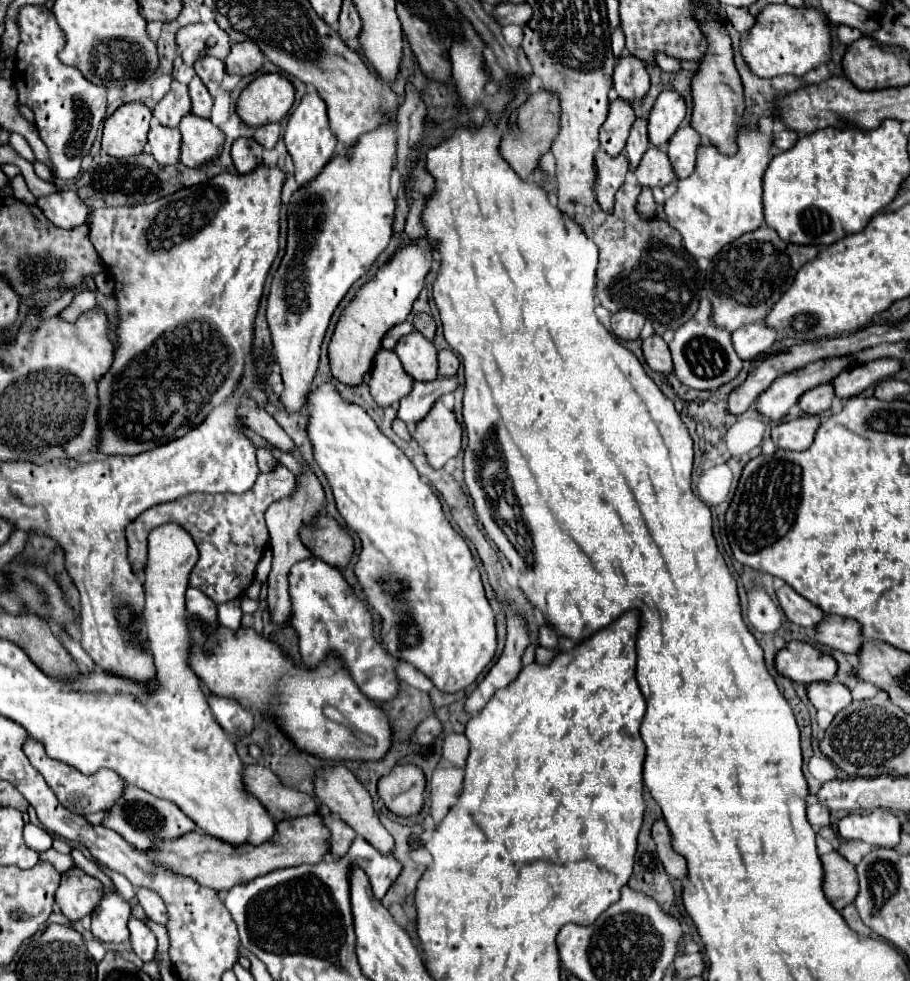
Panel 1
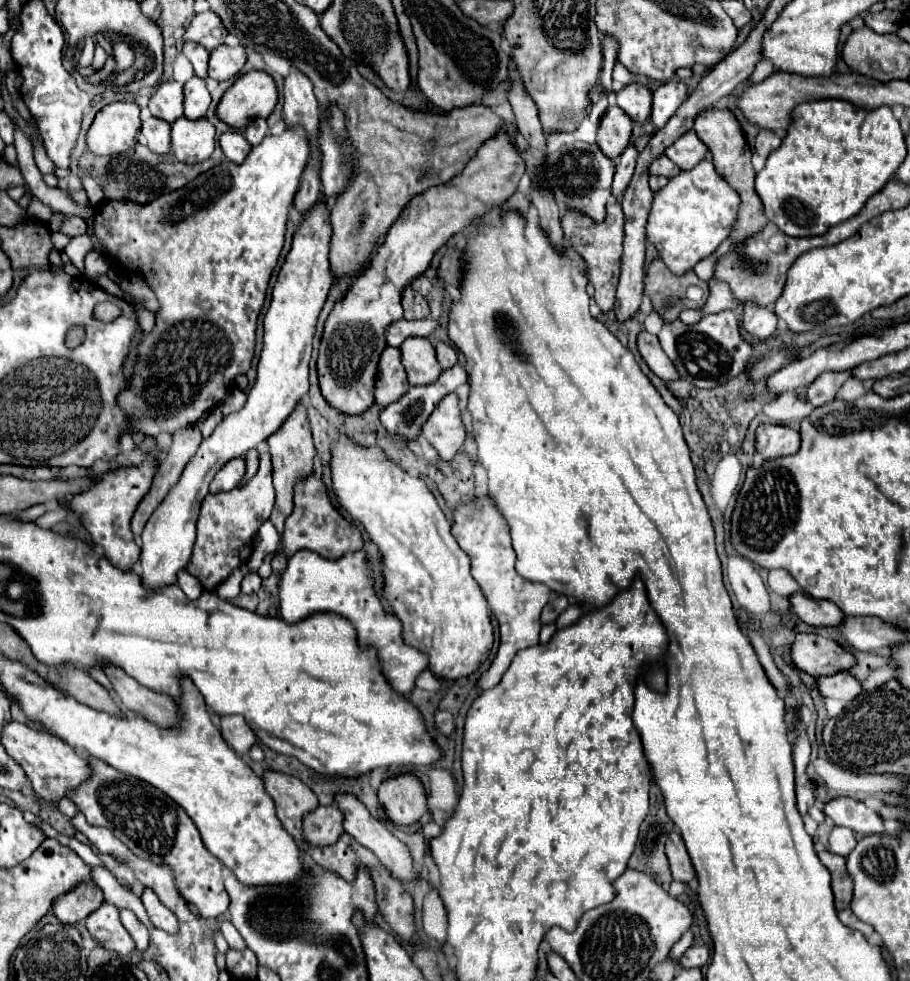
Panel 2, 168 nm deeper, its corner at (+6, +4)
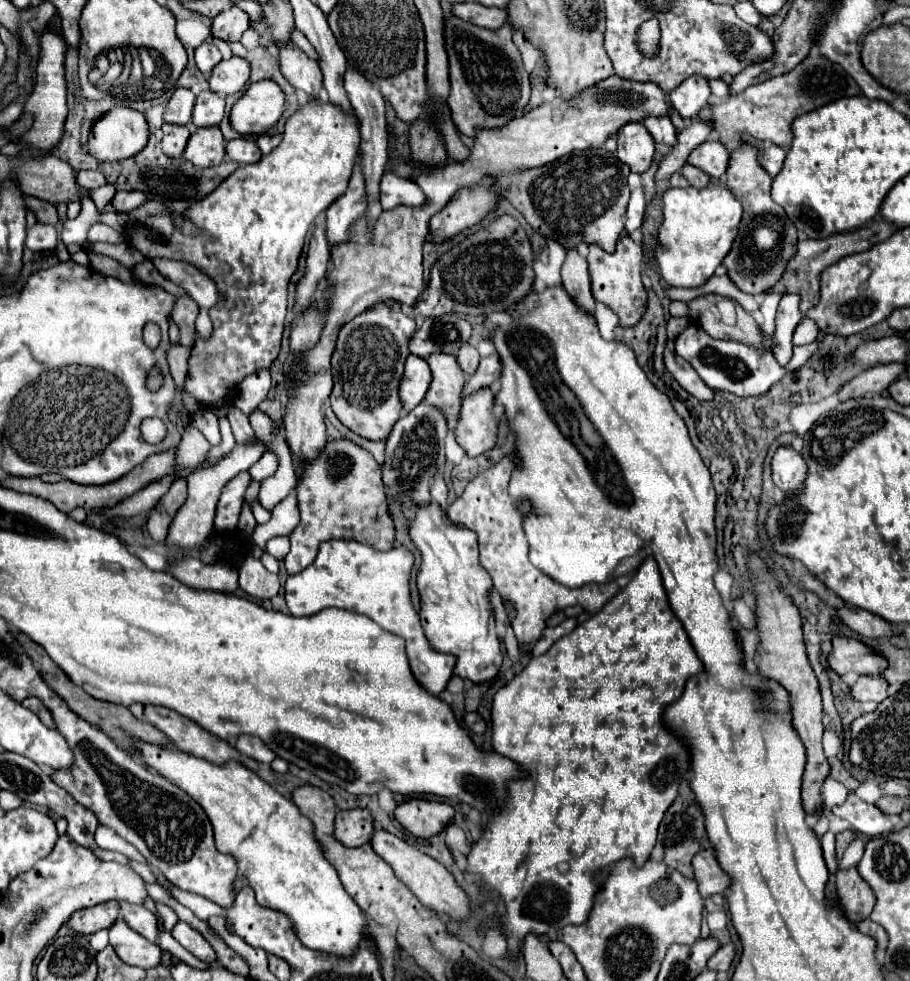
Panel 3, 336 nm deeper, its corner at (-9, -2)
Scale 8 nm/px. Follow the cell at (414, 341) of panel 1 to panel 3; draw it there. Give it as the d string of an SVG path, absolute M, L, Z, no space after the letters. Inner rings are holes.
M435 352L427 358L429 366L431 366L431 386L425 394L425 402L435 404L437 408L441 408L449 418L449 430L453 432L455 424L457 424L457 414L461 408L461 390L465 384L465 376L463 370L459 368L455 356L451 354L443 354L443 352Z

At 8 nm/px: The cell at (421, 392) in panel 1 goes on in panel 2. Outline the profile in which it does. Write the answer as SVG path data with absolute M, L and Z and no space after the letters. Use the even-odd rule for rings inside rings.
M456 364L456 366L448 368L448 370L444 370L436 382L432 382L432 384L428 384L428 386L414 386L414 388L410 388L400 400L396 400L396 402L392 402L390 406L386 406L386 408L382 410L382 414L380 414L380 422L382 422L382 426L388 430L388 434L390 434L392 438L396 438L396 440L400 440L400 442L416 440L416 438L422 434L424 422L430 418L430 414L432 414L434 408L440 404L440 400L442 400L446 394L454 392L460 384L466 384L466 382L468 382L468 372L466 372L460 364Z

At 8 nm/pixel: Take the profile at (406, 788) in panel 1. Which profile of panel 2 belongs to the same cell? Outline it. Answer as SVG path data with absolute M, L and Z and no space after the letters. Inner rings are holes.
M412 774L384 780L378 790L378 800L386 816L398 826L410 826L428 812L426 790Z

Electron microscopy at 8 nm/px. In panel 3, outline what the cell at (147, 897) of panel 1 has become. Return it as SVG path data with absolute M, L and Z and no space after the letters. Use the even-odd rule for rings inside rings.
M179 920L179 922L173 926L171 934L173 934L173 938L175 938L185 950L189 950L195 958L199 958L199 960L203 960L203 962L209 962L209 964L217 960L215 950L211 948L211 944L209 944L197 930L193 930L187 922Z

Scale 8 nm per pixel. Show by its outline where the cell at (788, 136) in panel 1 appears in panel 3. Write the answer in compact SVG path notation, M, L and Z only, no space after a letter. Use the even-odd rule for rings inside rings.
M771 144L771 146L763 152L763 160L761 160L763 168L765 168L771 176L777 176L777 172L779 172L779 170L781 170L781 166L783 166L785 154L787 154L787 152L785 152L781 146Z

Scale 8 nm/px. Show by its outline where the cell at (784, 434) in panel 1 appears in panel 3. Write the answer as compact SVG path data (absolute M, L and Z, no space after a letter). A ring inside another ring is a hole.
M789 444L777 448L771 460L771 470L773 470L773 482L785 494L797 492L807 476L807 464L803 456L797 450L793 450Z

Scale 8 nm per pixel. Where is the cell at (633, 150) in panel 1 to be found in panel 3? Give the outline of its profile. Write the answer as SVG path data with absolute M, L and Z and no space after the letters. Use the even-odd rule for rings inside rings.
M639 184L633 192L631 192L631 198L629 198L629 206L627 206L627 220L625 220L625 232L631 234L635 230L641 228L641 222L643 222L643 212L645 212L645 186Z

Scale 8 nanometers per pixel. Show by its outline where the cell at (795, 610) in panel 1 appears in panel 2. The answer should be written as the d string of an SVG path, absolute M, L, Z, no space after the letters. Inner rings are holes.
M804 592L792 594L790 604L798 618L810 626L840 626L844 622L844 612L830 600L816 600Z

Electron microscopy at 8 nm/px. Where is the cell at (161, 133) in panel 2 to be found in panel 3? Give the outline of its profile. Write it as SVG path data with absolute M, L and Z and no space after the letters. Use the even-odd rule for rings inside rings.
M163 124L163 142L161 148L167 156L181 156L185 152L189 140L189 128L187 126L175 126L175 124Z

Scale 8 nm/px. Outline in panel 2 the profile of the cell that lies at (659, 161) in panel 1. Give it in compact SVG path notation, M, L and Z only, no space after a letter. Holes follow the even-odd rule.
M660 156L658 160L652 162L652 166L650 166L650 174L662 174L662 176L666 176L666 178L672 178L672 176L680 174L680 168L678 168L670 158Z

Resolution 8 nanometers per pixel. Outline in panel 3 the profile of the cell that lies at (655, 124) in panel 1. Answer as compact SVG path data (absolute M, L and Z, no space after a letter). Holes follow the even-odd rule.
M691 76L691 80L685 80L679 88L675 88L675 92L669 94L669 100L683 120L691 120L699 116L699 112L709 104L709 96L711 90L707 80L701 76Z

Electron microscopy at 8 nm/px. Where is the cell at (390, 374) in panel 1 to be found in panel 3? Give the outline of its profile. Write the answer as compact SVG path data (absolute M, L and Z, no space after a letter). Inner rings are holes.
M411 354L405 362L405 372L399 388L403 412L411 412L411 408L415 408L425 398L429 382L431 382L431 370L427 360Z

